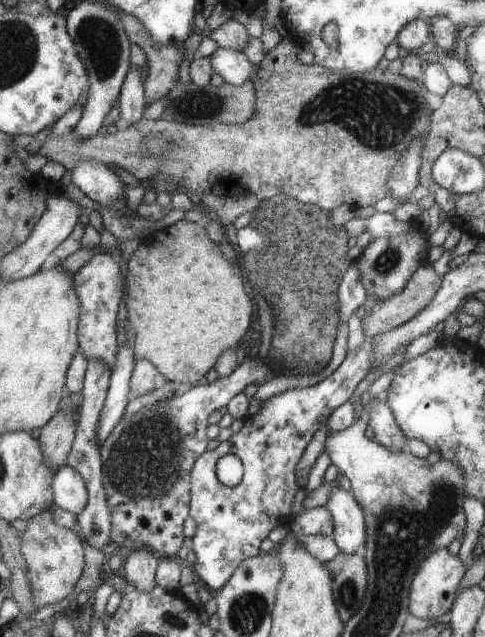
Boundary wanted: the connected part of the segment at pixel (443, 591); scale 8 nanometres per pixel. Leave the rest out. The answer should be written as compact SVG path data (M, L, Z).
M444 547L434 550L428 557L419 563L418 569L415 570L412 578L411 600L409 611L412 616L418 619L433 619L444 614L454 605L460 578L467 570L458 556L452 556Z

